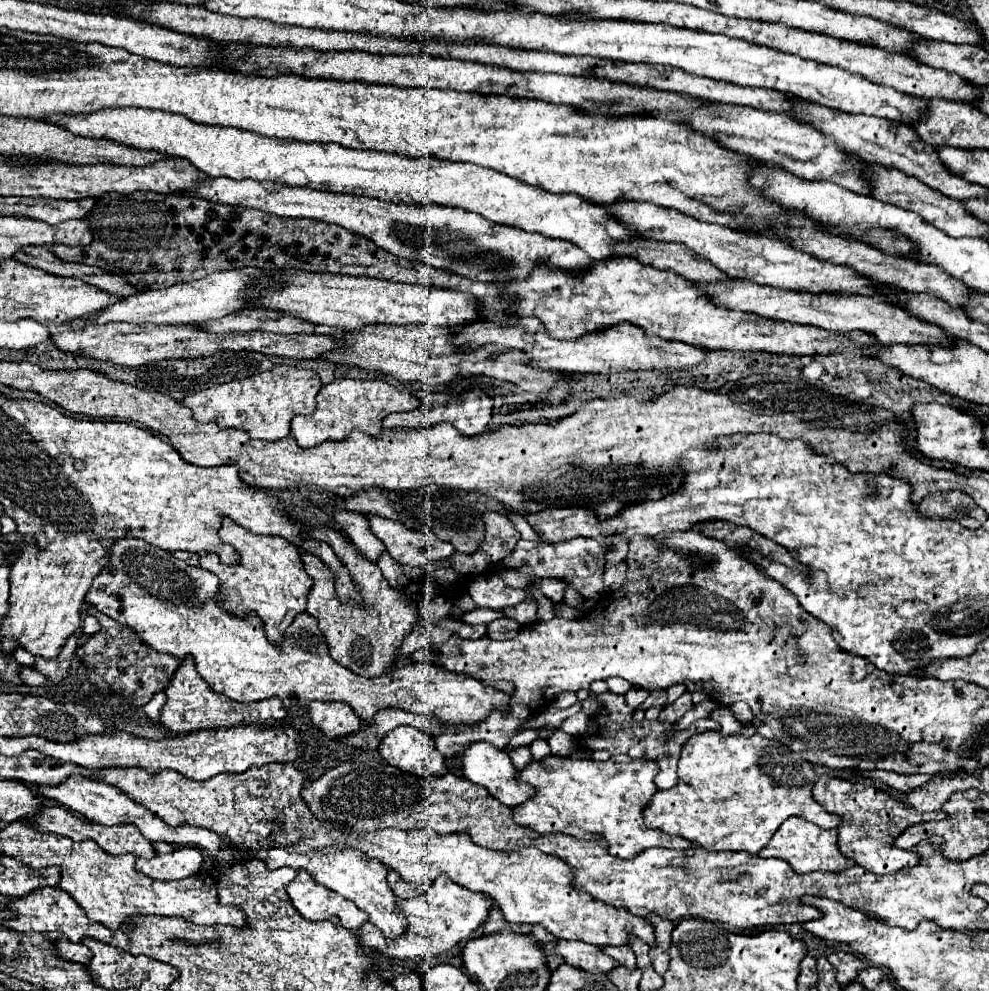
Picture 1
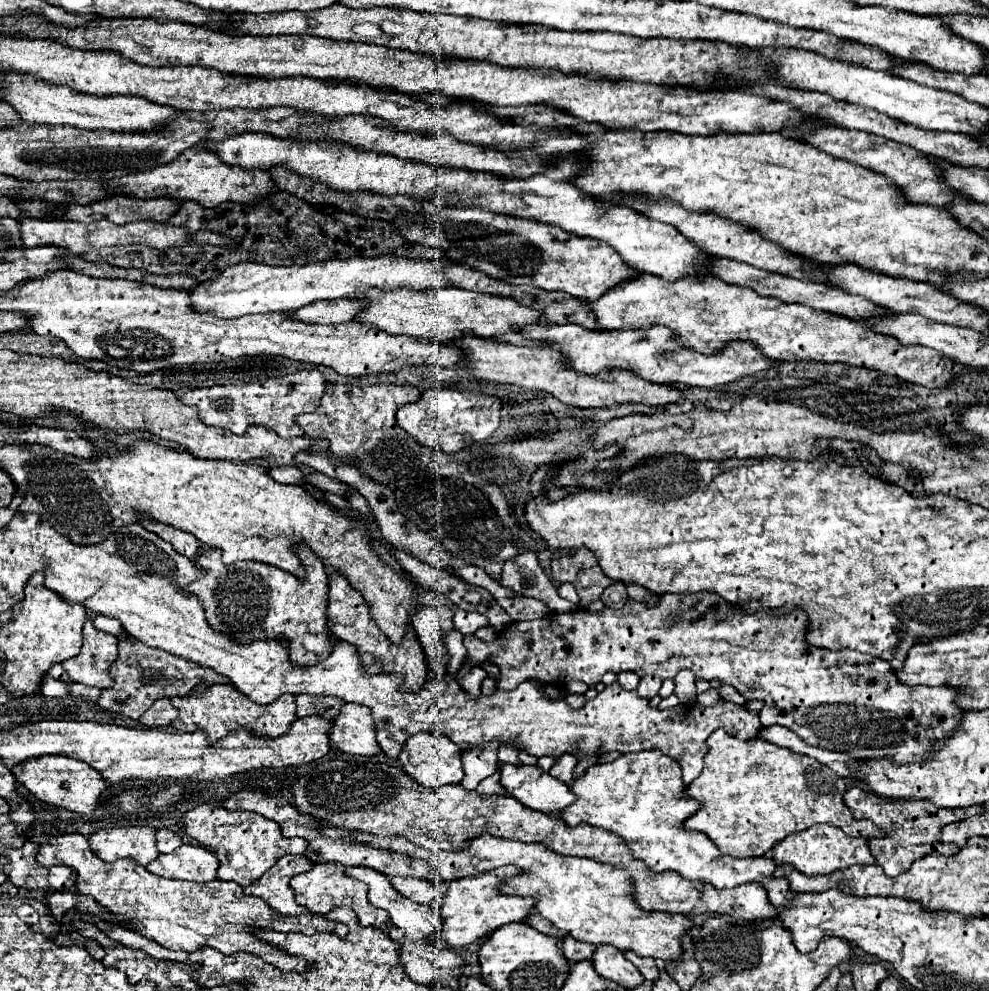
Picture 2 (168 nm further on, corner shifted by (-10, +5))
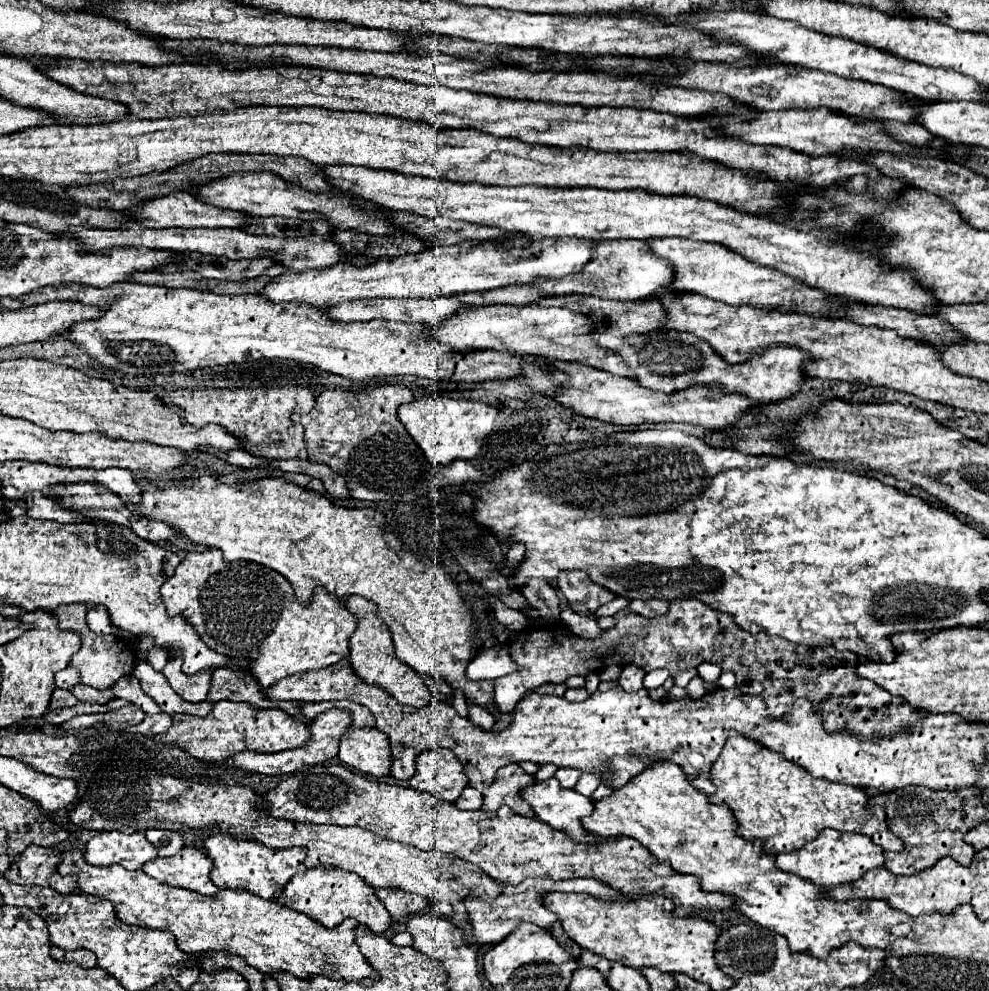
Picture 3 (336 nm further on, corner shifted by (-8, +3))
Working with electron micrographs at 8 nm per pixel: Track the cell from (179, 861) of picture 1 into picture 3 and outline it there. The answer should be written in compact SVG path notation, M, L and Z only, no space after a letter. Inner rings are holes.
M183 847L173 857L157 857L149 861L143 871L167 885L197 891L201 895L215 895L219 889L211 881L213 859L195 847Z

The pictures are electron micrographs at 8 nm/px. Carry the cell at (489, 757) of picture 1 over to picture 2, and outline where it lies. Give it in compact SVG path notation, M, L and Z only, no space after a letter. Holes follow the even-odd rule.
M501 767L501 785L525 807L557 815L575 801L569 785L551 777L539 767Z

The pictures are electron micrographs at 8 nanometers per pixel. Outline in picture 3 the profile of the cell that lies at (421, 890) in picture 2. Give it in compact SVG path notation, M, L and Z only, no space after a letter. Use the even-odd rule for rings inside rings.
M377 889L377 899L385 905L395 921L405 919L405 915L421 913L427 907L427 899L417 893L407 893L403 889Z

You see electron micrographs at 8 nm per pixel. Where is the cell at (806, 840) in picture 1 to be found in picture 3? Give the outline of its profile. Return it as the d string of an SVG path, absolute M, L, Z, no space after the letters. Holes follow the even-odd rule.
M823 829L821 835L817 835L807 847L789 851L789 853L779 853L775 857L775 865L781 871L799 875L819 887L831 887L837 883L851 883L859 879L865 871L883 865L883 849L873 845L869 837L859 835L859 833L839 833L835 829Z

